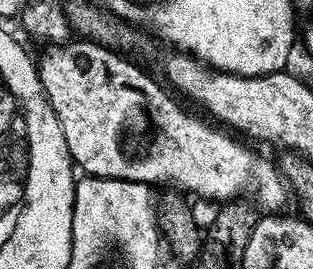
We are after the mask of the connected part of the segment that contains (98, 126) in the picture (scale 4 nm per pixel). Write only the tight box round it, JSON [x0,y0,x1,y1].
[37,40,289,212]

